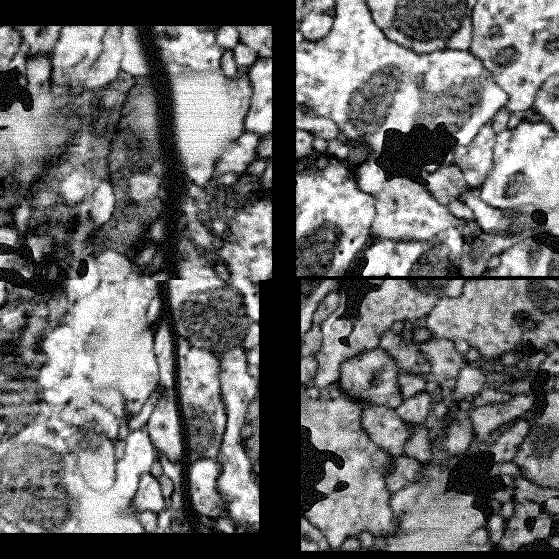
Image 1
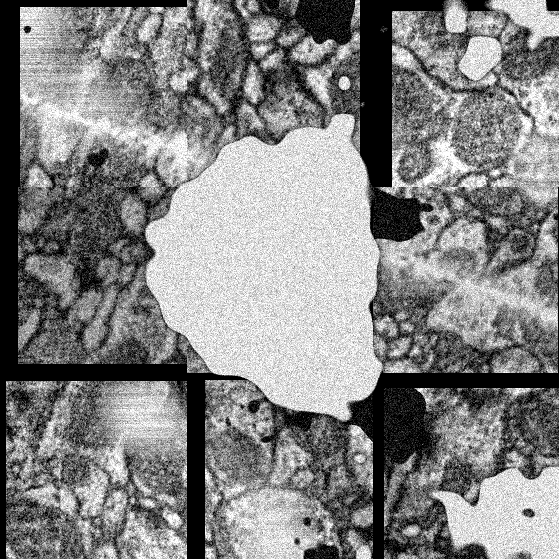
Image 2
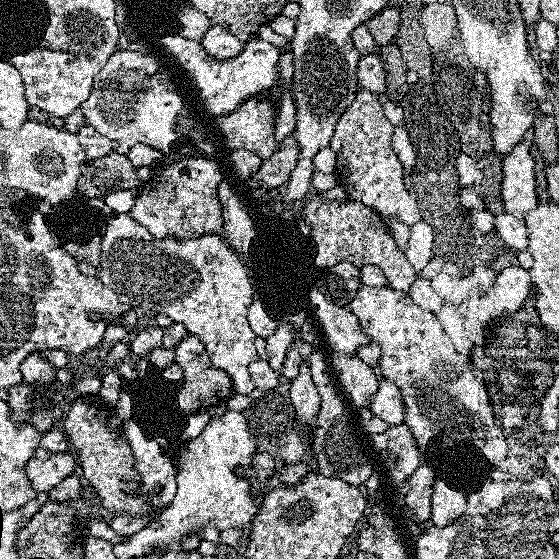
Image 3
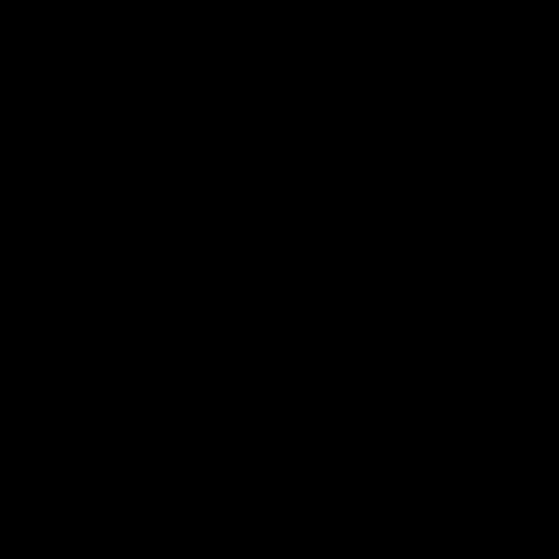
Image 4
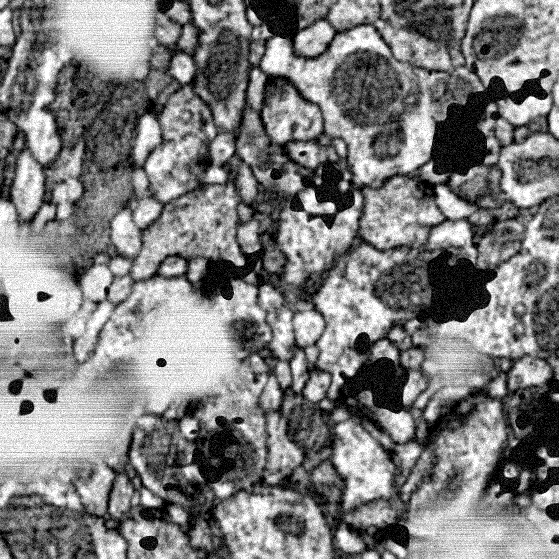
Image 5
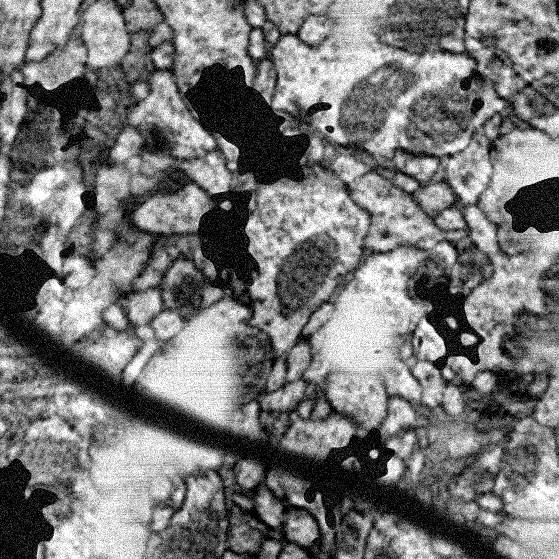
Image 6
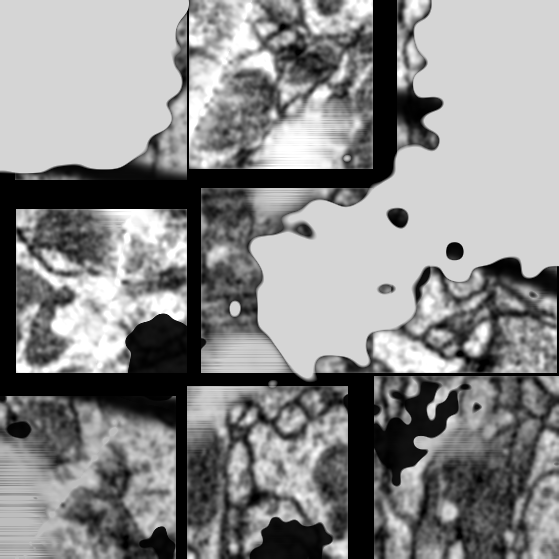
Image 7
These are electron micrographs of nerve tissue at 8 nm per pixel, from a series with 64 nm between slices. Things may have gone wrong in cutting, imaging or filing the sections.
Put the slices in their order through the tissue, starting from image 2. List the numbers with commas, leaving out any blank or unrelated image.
2, 5, 3, 7, 1, 6

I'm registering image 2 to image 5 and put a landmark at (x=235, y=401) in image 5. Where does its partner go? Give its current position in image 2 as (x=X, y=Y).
(x=241, y=403)

